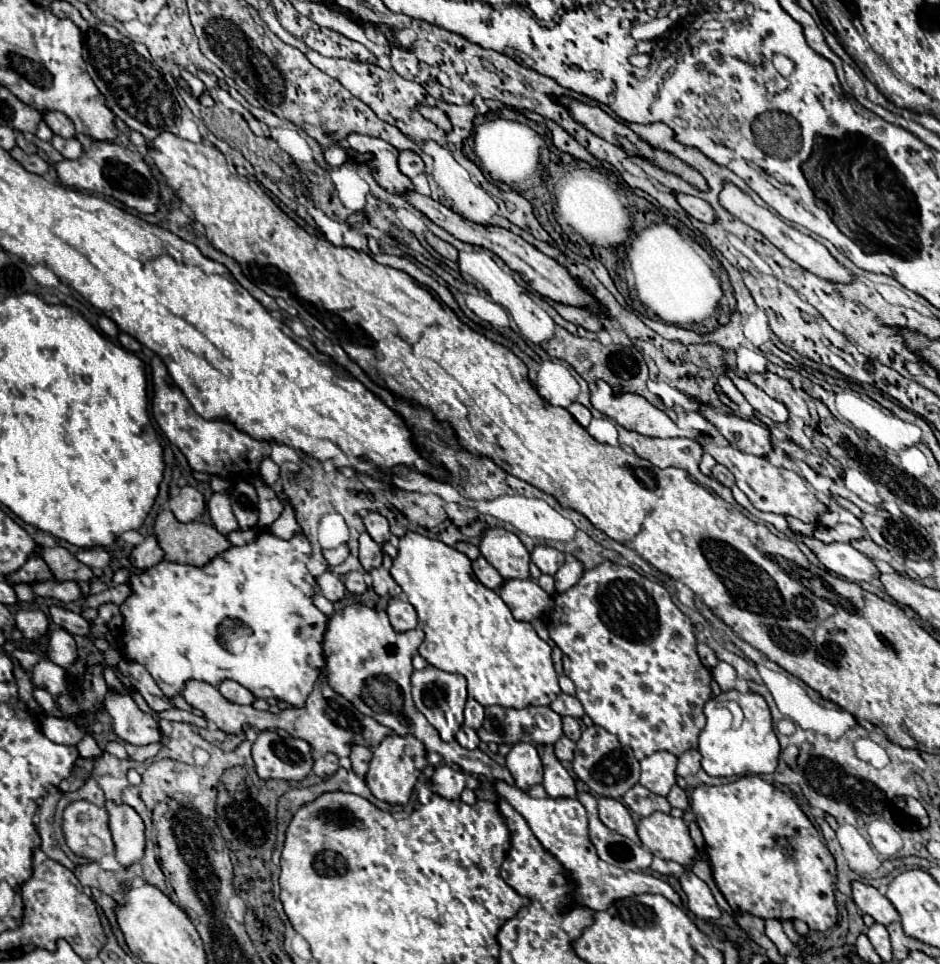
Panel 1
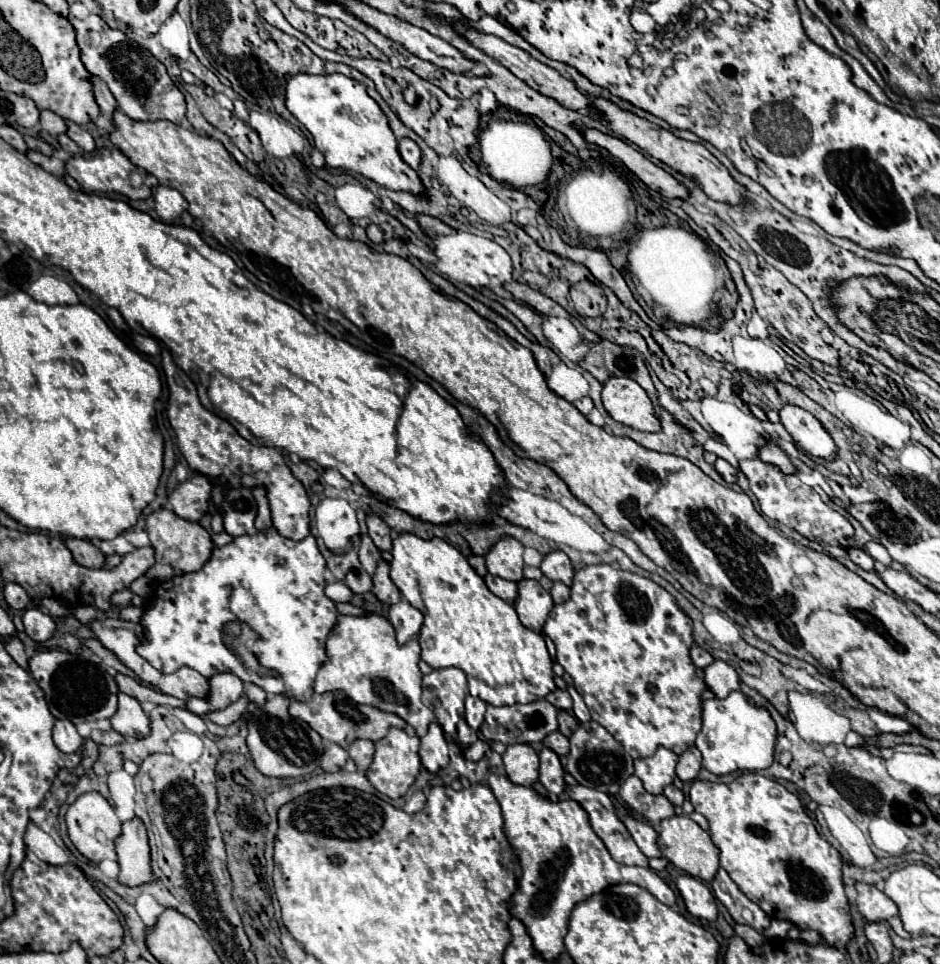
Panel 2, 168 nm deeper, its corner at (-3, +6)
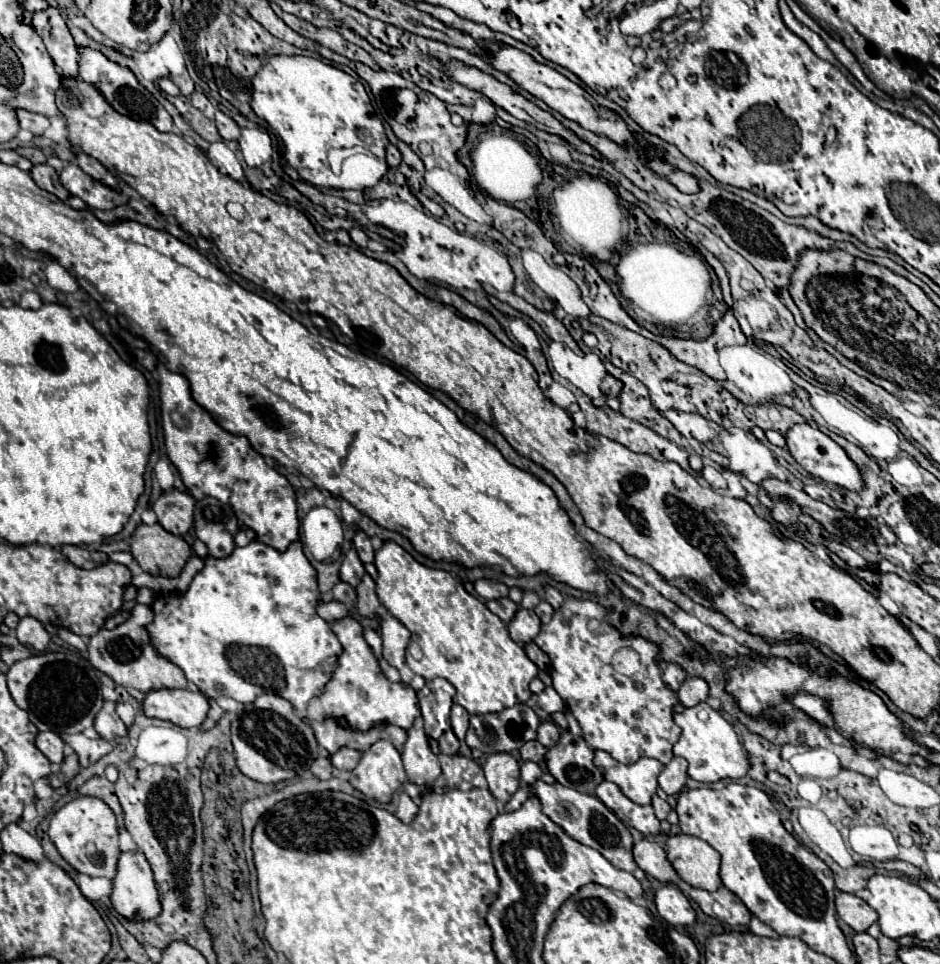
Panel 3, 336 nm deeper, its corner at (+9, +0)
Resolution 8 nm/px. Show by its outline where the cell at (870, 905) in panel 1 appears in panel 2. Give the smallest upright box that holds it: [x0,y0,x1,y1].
[856,883,898,921]

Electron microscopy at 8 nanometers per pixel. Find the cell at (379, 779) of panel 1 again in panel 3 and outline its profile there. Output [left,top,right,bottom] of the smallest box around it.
[350,739,406,803]

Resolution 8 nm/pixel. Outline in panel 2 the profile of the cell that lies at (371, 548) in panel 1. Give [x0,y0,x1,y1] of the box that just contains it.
[360,535,380,575]

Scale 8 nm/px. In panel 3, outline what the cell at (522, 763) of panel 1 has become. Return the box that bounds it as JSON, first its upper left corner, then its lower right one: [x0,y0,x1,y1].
[484,753,520,803]

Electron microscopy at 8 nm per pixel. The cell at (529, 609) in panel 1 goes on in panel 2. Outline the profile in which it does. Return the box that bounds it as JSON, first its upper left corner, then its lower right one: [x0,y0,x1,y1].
[514,579,554,631]

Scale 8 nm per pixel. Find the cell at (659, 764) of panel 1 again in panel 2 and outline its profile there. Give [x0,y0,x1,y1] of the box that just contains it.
[634,747,678,795]

